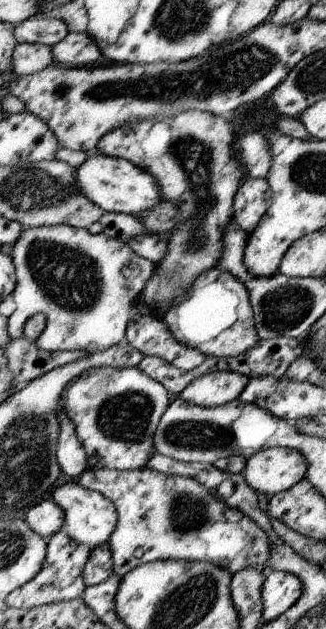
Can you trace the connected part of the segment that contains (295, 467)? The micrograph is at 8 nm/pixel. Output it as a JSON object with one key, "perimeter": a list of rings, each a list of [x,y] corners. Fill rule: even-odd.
{"perimeter":[[[284,447],[255,452],[246,460],[242,476],[257,494],[278,495],[298,484],[307,472],[303,453]]]}

